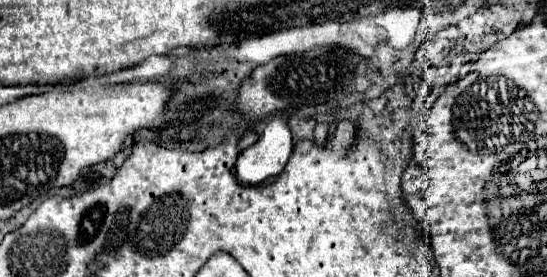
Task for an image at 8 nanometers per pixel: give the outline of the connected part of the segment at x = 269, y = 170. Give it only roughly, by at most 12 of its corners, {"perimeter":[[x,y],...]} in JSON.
{"perimeter":[[284,117],[236,161],[238,179],[258,185],[280,175],[292,153]]}

